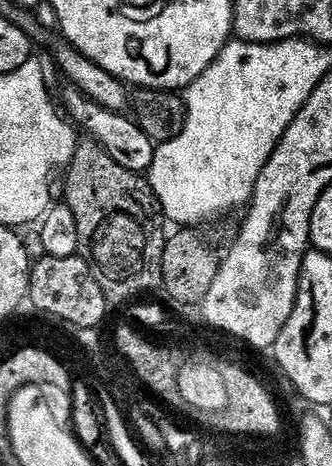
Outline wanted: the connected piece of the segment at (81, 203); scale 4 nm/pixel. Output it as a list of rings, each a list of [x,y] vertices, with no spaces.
[[[93,140],[79,141],[70,165],[65,167],[66,198],[64,204],[72,208],[72,216],[76,216],[76,232],[78,233],[78,249],[88,248],[86,242],[98,226],[98,220],[104,212],[112,208],[126,208],[136,214],[160,214],[156,205],[154,189],[149,181],[141,174],[134,174],[124,168],[98,142]]]

